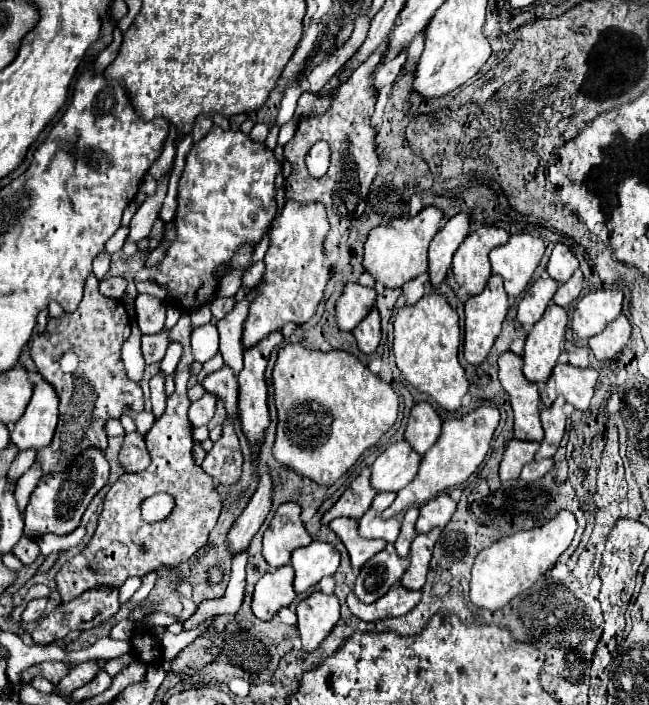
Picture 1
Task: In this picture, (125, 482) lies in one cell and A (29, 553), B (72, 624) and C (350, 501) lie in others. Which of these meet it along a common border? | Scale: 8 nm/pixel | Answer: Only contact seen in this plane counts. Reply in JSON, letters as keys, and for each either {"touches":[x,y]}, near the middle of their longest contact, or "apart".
{"A":"apart","B":{"touches":[90,588]},"C":"apart"}

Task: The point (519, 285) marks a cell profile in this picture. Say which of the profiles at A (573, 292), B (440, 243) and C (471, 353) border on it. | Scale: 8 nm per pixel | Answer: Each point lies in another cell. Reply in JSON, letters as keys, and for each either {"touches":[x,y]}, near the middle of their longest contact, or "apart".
{"A":"apart","B":"apart","C":{"touches":[503,285]}}

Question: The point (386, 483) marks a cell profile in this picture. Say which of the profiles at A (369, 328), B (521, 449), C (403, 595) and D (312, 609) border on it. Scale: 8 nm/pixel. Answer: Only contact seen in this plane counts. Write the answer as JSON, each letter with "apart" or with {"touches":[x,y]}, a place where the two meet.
{"A":"apart","B":"apart","C":"apart","D":"apart"}

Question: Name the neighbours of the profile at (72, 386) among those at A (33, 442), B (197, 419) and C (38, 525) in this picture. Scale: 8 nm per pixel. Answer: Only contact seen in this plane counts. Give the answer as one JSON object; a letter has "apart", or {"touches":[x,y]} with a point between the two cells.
{"A":{"touches":[58,412]},"B":"apart","C":{"touches":[74,460]}}

